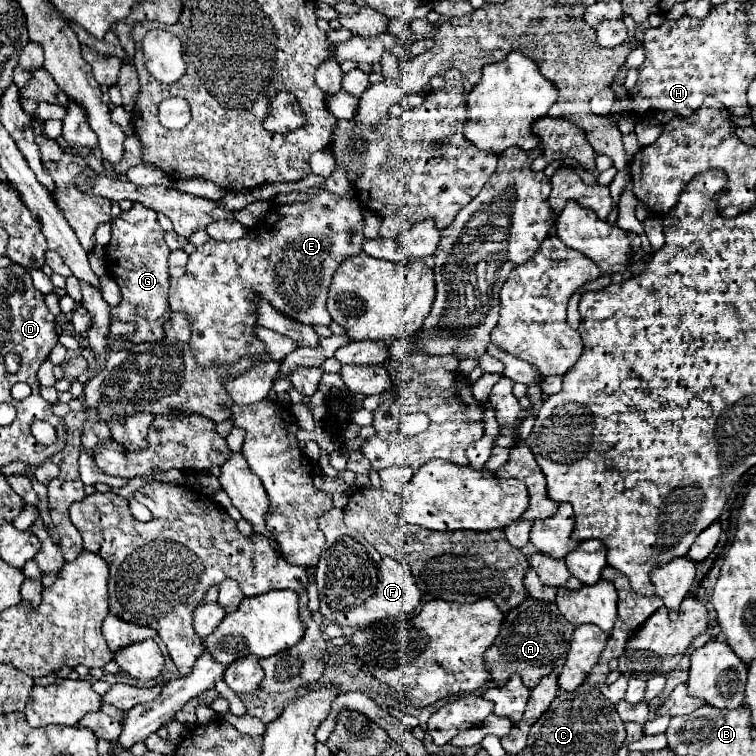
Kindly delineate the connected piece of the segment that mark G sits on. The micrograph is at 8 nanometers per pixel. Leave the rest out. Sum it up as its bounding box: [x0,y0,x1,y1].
[104,203,172,345]

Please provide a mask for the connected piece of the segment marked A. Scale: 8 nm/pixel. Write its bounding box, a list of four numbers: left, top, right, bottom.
[484,597,574,689]

